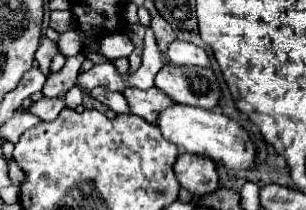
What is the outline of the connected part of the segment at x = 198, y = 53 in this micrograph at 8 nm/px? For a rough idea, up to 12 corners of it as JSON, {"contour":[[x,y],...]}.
{"contour":[[174,40],[168,58],[178,66],[210,68],[204,48]]}

